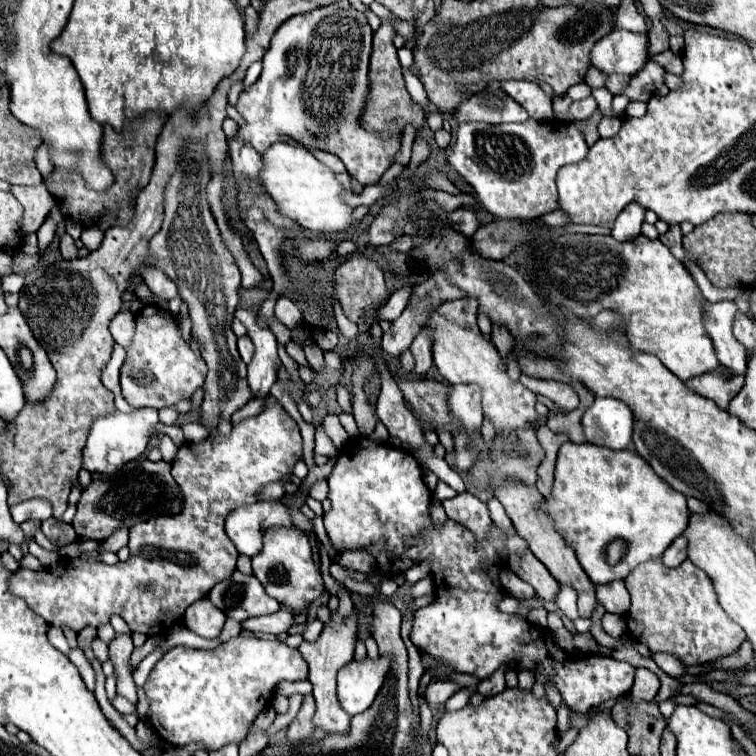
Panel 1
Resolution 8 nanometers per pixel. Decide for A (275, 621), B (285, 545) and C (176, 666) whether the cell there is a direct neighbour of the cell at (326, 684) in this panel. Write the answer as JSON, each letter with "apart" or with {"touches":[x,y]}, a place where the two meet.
{"A":"apart","B":"apart","C":{"touches":[305,662]}}

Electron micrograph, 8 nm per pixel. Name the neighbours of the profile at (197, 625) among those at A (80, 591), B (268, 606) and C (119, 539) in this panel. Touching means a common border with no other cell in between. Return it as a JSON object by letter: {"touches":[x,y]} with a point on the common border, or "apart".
{"A":{"touches":[189,606]},"B":{"touches":[216,606]},"C":"apart"}

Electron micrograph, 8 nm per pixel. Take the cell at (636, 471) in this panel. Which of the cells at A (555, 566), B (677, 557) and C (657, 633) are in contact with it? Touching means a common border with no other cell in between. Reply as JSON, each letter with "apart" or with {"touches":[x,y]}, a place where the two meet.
{"A":{"touches":[565,541]},"B":{"touches":[669,545]},"C":{"touches":[639,563]}}

